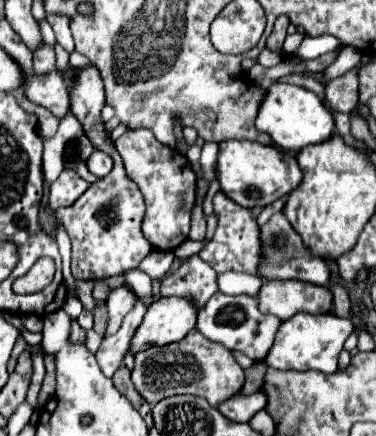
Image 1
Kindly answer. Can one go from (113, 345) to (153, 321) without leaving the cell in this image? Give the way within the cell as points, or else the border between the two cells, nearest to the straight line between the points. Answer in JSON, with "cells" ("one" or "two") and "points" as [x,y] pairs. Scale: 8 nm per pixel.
{"cells":"two","points":[[129,350],[134,334],[136,334],[136,332],[138,331],[138,328],[140,327],[140,324],[142,323],[144,316],[146,315],[147,307]]}

